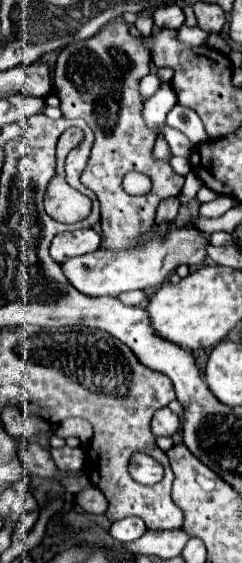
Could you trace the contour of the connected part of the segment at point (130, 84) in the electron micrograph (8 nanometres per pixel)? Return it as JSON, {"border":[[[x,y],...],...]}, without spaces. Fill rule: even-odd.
{"border":[[[113,21],[95,37],[65,47],[57,57],[53,73],[53,85],[61,101],[59,109],[63,117],[81,117],[95,133],[95,145],[81,173],[81,183],[89,187],[101,203],[105,249],[127,249],[139,243],[147,233],[153,231],[159,201],[165,197],[177,197],[183,187],[183,177],[177,177],[169,161],[153,157],[153,145],[157,139],[155,131],[143,129],[141,111],[145,99],[139,93],[139,81],[149,75],[149,63],[149,51],[129,35],[127,25]],[[129,171],[141,171],[151,177],[151,193],[141,197],[127,195],[121,187],[121,181]]]}

